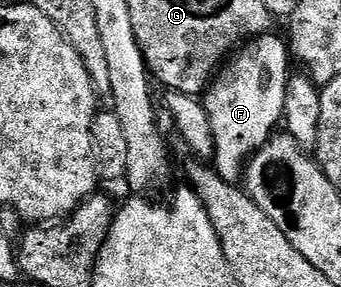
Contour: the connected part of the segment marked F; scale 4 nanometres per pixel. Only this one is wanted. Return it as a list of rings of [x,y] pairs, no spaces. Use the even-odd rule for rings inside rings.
[[[268,32],[248,41],[216,73],[204,97],[203,103],[210,118],[211,134],[219,142],[211,164],[224,180],[240,181],[245,165],[249,163],[253,153],[262,148],[265,141],[274,135],[275,129],[282,123],[285,88],[288,86],[291,69],[281,64],[281,60],[289,60],[291,52],[283,38],[282,41],[273,35]],[[248,71],[263,74],[273,72],[273,76],[267,77],[262,84],[252,84],[251,81],[245,80],[249,76]]]

